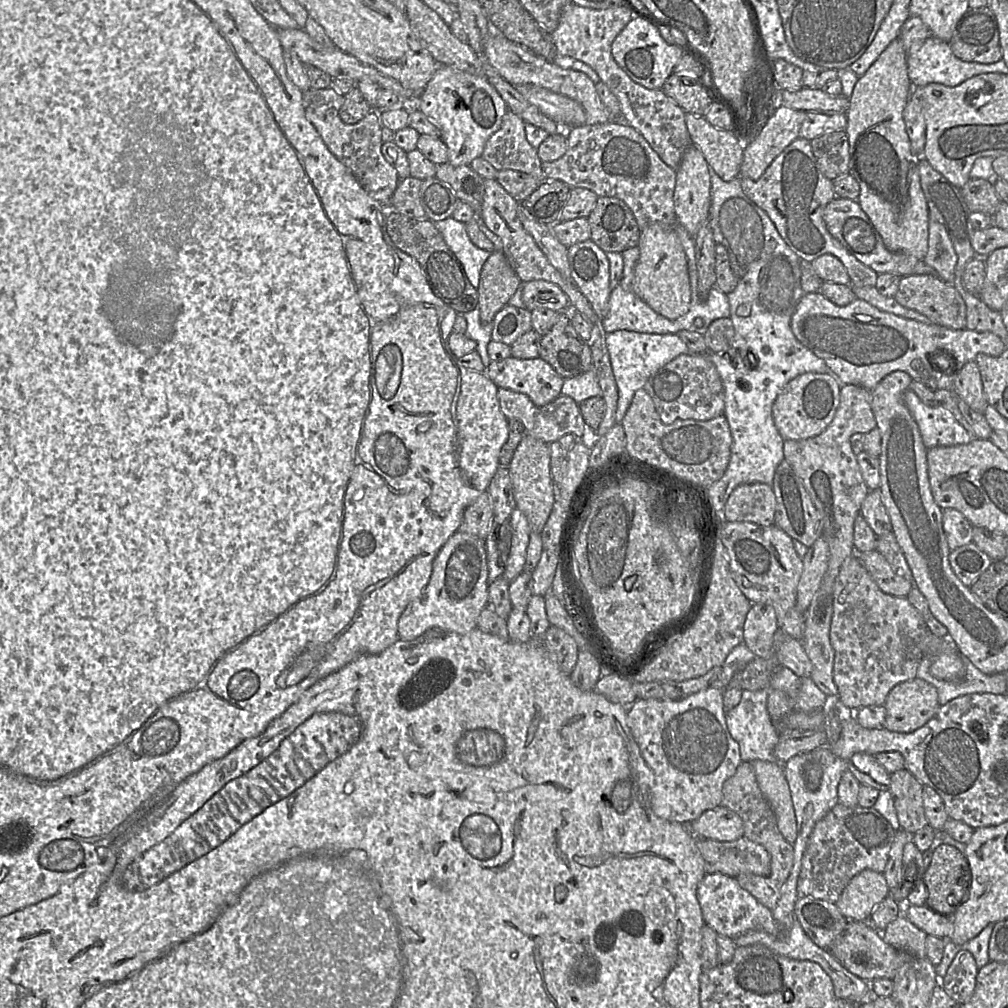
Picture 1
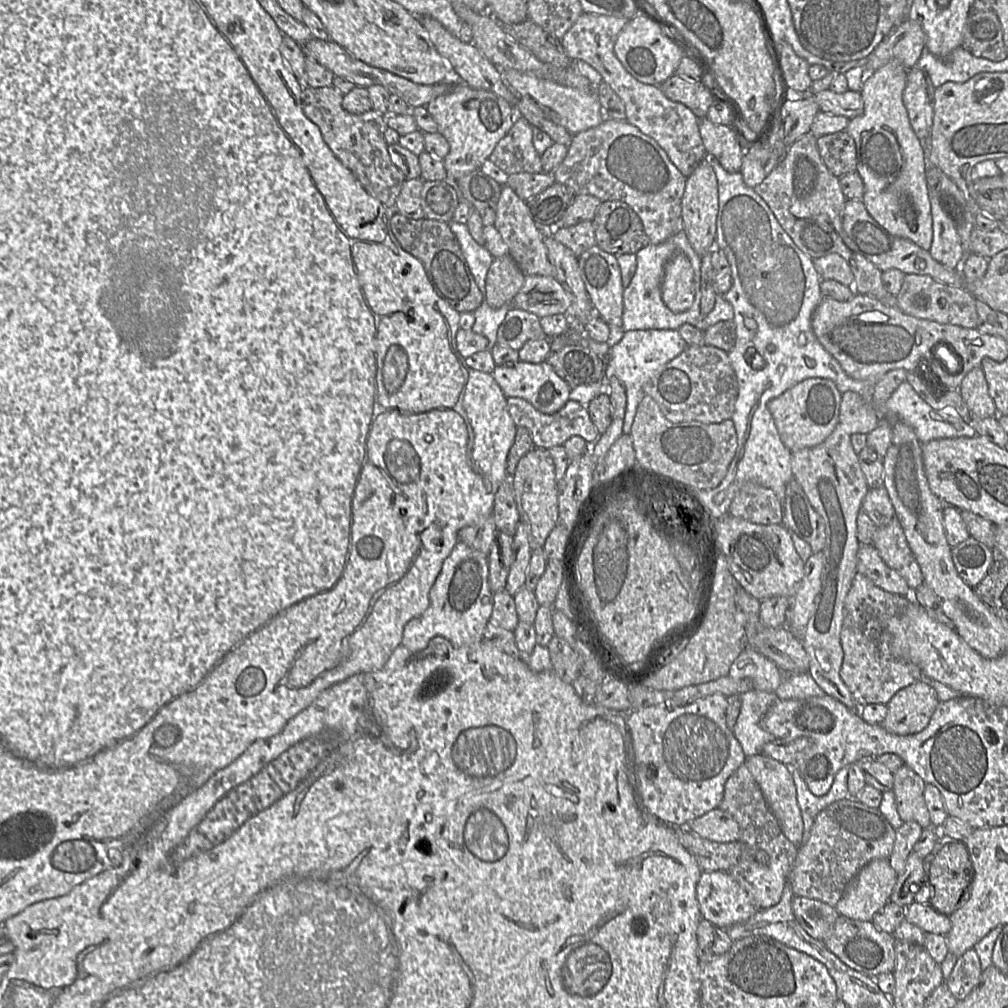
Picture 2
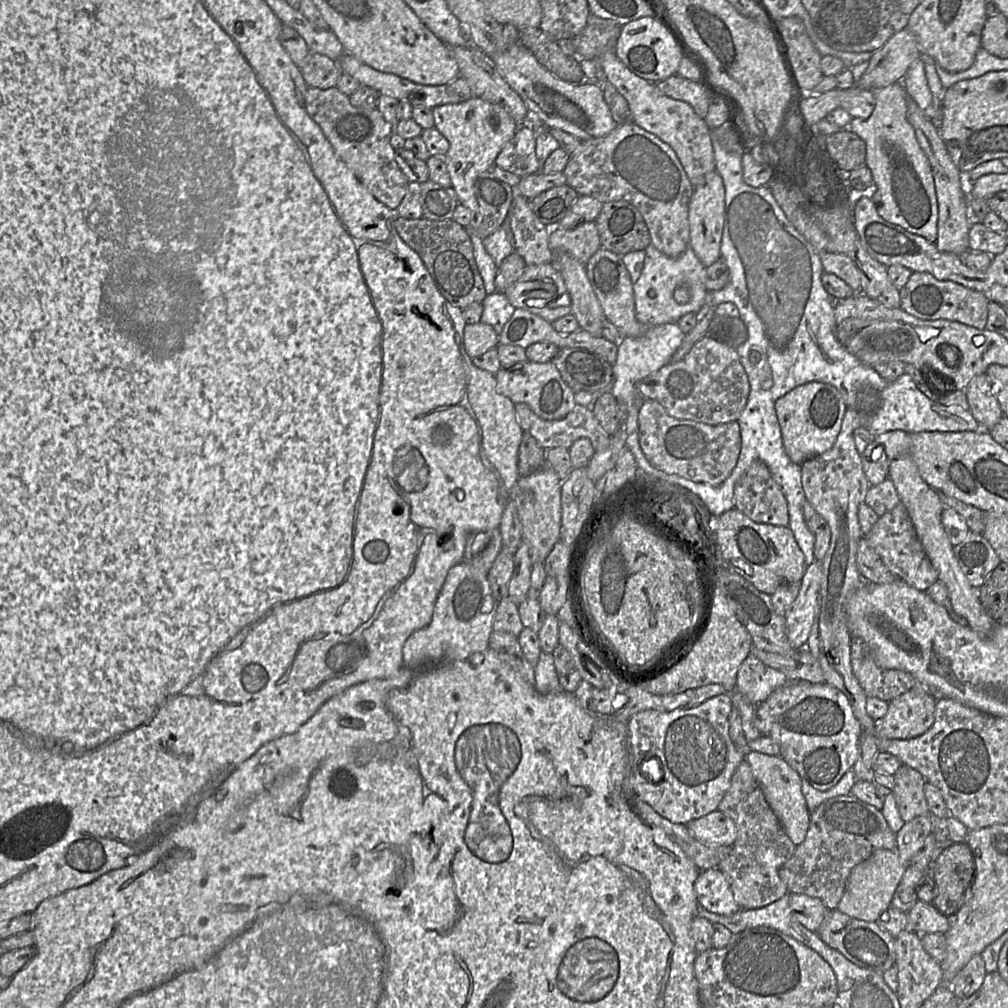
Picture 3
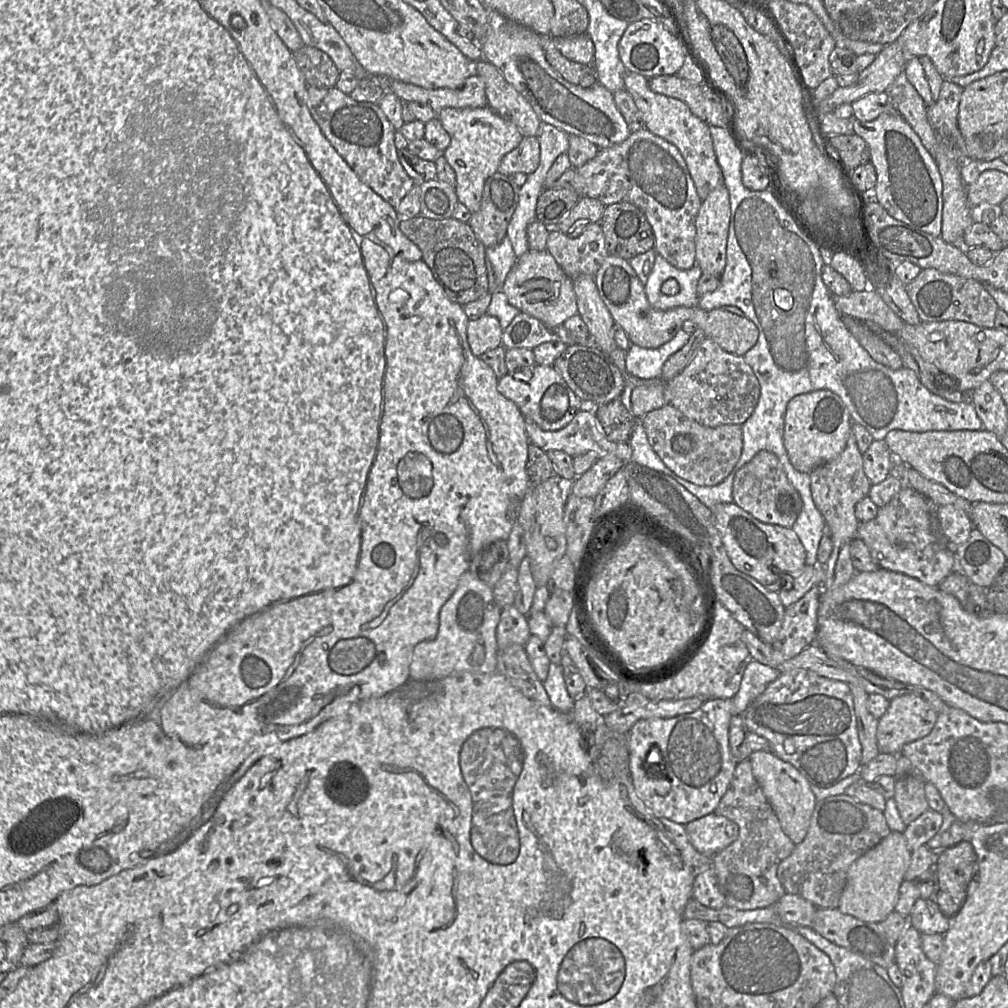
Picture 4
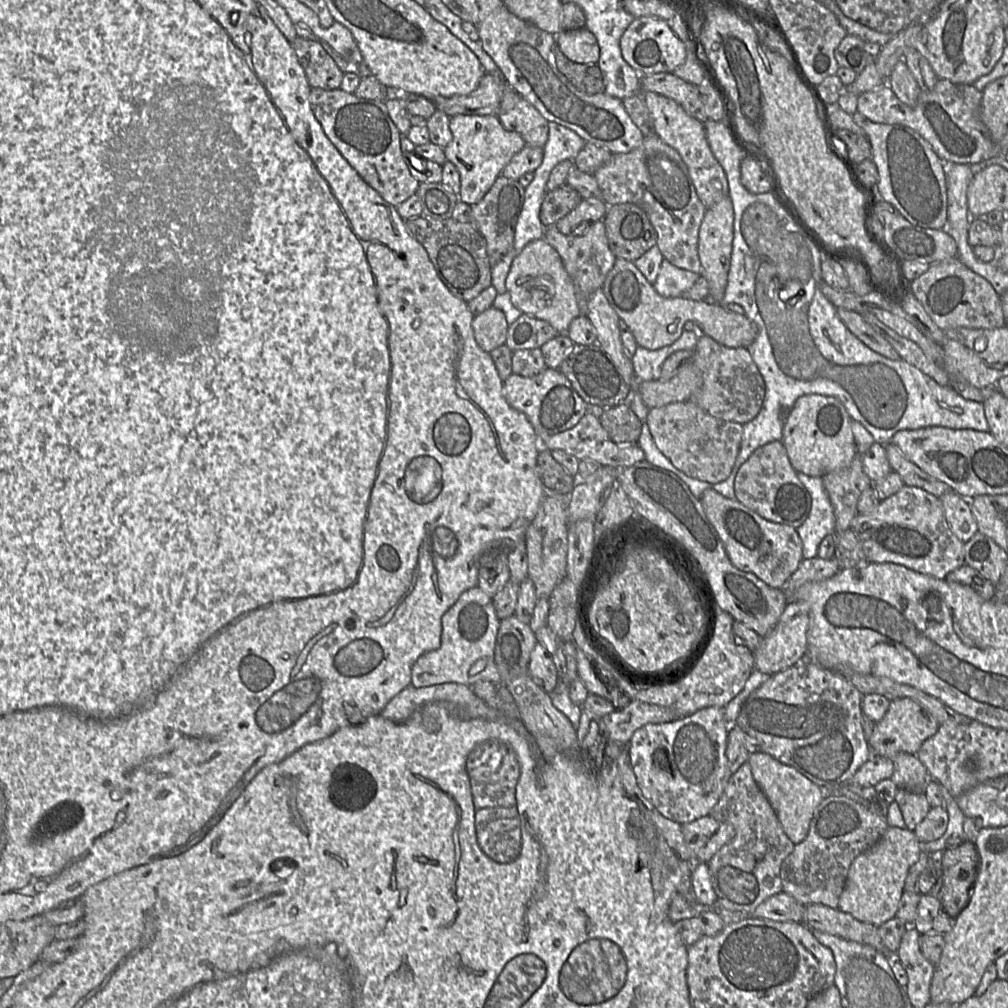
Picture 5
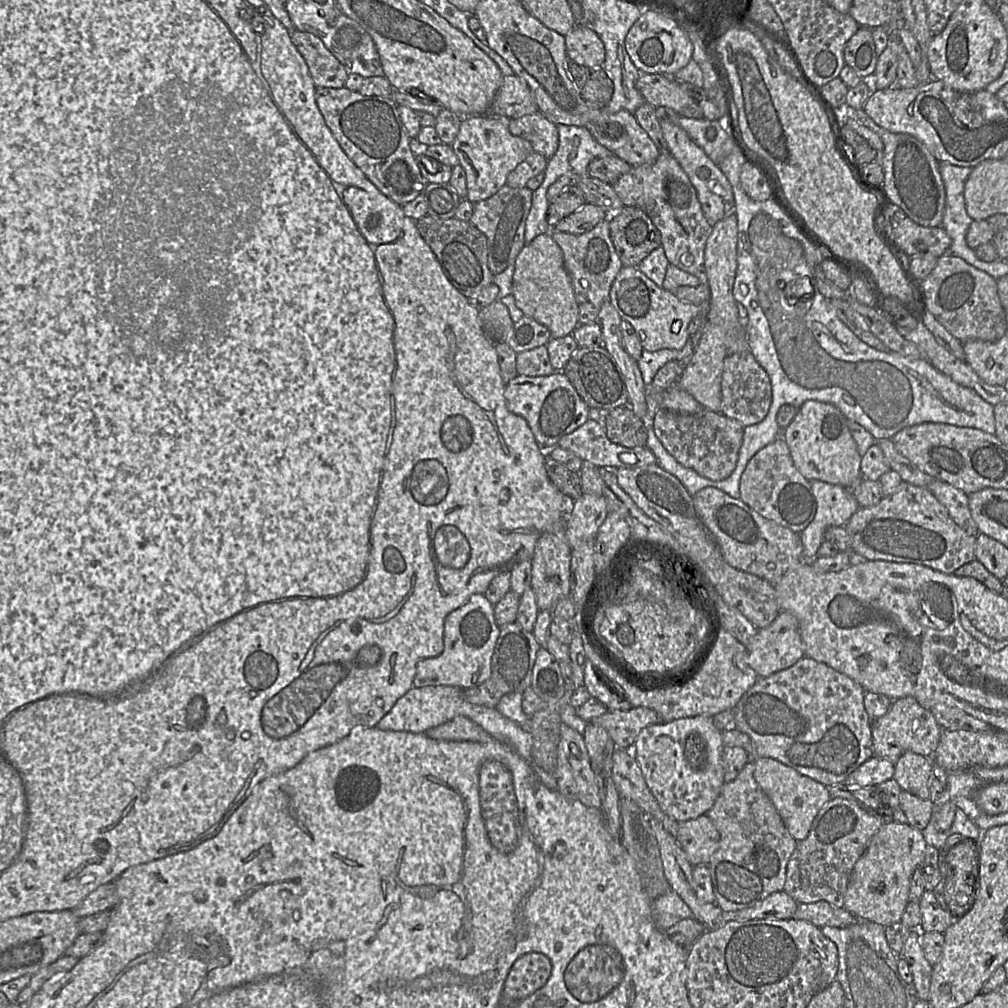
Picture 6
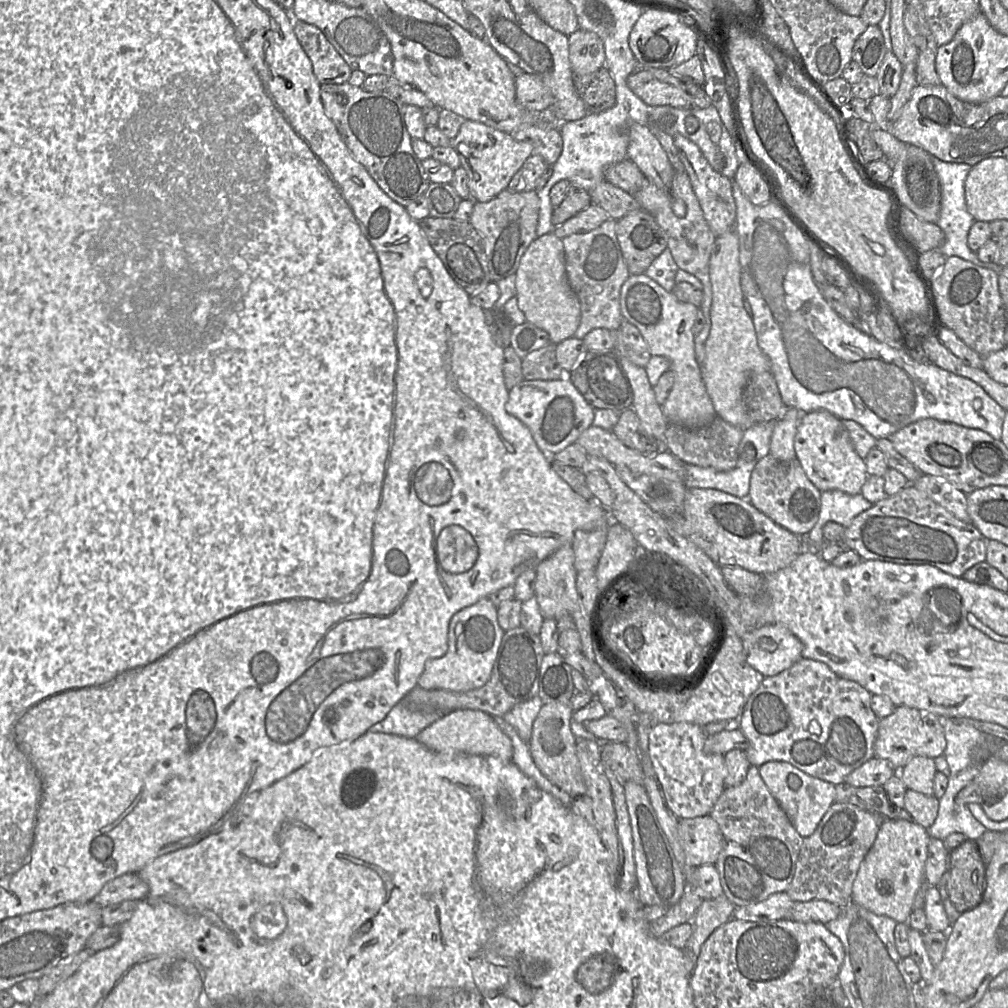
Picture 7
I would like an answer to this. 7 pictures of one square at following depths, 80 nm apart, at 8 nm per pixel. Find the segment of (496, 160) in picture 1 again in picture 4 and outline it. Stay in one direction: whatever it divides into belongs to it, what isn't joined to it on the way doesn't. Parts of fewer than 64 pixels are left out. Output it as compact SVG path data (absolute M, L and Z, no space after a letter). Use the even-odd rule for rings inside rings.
M524 136L519 145L500 161L498 171L509 176L514 173L529 175L539 166L540 146L537 136Z

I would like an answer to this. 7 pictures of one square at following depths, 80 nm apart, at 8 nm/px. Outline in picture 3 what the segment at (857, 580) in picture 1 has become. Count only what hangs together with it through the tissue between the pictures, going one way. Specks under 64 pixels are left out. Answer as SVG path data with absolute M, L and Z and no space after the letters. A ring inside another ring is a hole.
M851 637L850 654L853 674L867 697L889 702L918 685L906 671L879 667L860 638Z

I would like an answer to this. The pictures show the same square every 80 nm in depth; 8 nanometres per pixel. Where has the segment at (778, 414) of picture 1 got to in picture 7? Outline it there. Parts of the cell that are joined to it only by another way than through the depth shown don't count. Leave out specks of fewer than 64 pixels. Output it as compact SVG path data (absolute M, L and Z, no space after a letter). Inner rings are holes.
M826 410L802 413L794 437L794 450L806 476L821 492L840 490L856 495L869 476L865 461L856 453L843 421Z

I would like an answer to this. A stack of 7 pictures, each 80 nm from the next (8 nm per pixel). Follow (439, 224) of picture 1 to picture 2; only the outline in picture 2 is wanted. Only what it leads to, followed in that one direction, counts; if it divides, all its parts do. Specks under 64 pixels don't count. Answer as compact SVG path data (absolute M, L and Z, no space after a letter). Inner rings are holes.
M451 221L449 226L460 244L462 253L478 287L484 295L487 272L494 257L484 246L473 239L466 223Z

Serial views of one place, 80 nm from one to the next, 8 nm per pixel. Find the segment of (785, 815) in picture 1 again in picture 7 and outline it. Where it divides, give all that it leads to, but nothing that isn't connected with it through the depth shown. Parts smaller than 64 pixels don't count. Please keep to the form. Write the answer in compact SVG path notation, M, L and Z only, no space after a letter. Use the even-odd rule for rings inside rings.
M768 761L759 766L758 769L766 787L798 834L802 838L810 836L826 811L835 802L835 785L809 776L787 762Z

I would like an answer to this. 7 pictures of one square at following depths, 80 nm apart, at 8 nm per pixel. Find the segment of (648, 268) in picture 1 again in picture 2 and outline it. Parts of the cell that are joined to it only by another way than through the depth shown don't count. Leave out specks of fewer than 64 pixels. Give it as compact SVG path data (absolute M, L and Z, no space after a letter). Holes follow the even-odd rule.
M676 252L665 266L662 300L675 313L686 311L694 300L693 270L689 259Z

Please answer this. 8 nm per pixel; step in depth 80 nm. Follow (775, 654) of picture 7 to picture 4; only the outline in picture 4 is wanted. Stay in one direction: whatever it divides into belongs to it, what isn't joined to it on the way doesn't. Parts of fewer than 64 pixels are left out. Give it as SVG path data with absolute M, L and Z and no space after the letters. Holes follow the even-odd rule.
M813 587L799 600L785 608L781 630L772 646L786 660L797 656L814 643L820 596L821 587Z

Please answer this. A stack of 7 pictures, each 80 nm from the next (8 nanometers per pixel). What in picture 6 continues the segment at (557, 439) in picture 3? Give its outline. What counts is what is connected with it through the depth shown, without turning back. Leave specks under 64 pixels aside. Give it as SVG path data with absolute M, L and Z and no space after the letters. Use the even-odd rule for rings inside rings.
M589 418L572 433L563 436L557 446L580 457L585 464L596 467L637 469L656 463L656 457L647 447L628 448L613 443L603 424Z

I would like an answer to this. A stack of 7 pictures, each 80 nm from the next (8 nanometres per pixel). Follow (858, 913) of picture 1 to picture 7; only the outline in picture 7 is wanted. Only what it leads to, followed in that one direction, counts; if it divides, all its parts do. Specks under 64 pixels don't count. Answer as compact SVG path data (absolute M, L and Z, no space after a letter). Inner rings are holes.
M911 819L881 821L875 841L857 871L851 902L874 914L887 916L897 923L907 922L913 910L915 895L925 882L928 842L927 829Z

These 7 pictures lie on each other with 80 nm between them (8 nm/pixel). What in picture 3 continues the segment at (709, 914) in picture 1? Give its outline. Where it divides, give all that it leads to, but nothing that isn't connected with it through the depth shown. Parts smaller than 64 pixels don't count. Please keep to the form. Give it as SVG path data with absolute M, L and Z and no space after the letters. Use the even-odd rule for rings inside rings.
M718 868L700 871L694 891L699 906L719 915L731 915L741 908L736 903L730 885Z

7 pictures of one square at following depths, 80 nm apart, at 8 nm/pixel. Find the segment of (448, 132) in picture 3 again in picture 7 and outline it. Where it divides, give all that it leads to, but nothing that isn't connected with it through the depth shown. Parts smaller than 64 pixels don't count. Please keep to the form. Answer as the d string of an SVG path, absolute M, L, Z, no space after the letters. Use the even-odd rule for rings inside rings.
M471 120L461 125L450 146L456 150L461 167L467 173L471 194L469 199L476 202L488 202L507 189L514 174L533 155L533 146L529 142L515 140L508 133Z

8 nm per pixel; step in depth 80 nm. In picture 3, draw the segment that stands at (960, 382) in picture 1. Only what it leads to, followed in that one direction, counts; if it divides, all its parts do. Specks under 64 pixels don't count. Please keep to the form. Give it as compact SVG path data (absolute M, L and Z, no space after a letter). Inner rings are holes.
M986 373L973 377L965 388L965 394L973 417L982 429L990 430L1004 416L993 394L992 384Z

